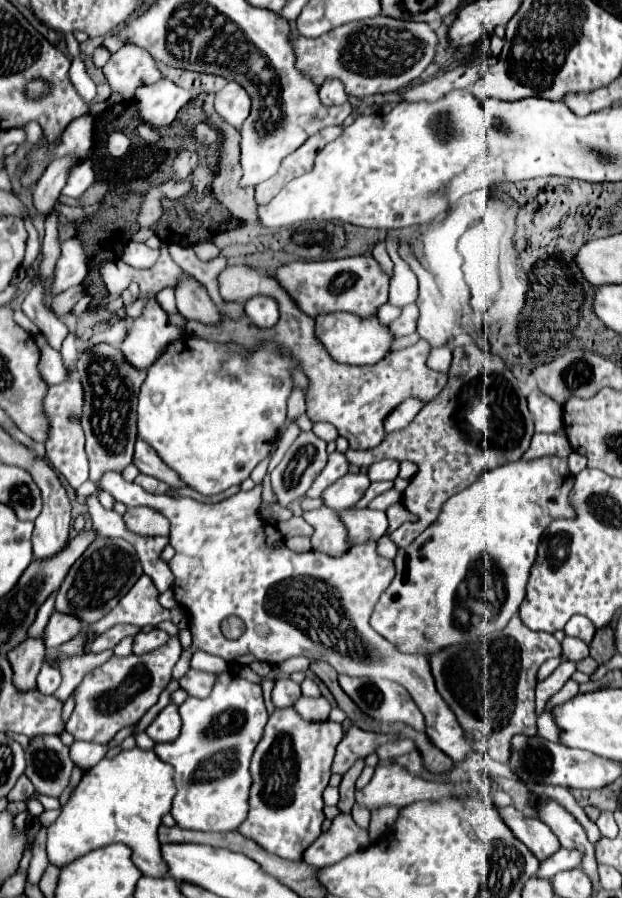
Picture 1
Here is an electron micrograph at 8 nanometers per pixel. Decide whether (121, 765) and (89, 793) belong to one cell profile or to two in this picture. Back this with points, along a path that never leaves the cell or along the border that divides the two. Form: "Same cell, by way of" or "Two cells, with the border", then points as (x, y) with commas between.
Same cell, by way of (106, 784)

